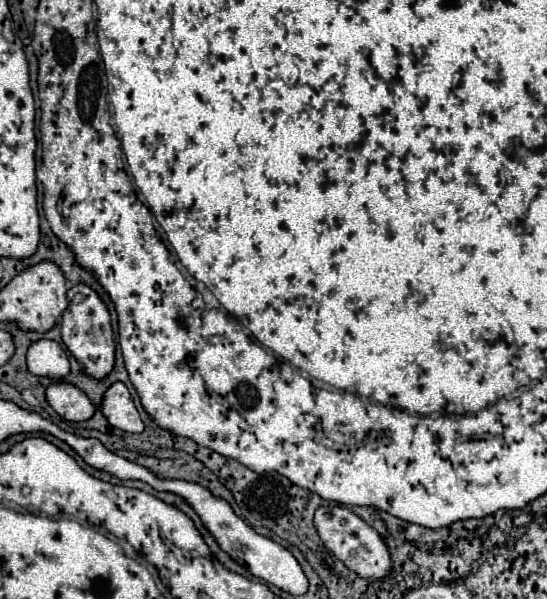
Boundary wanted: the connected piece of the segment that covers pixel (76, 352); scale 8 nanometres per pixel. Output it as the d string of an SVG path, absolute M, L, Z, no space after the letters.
M76 285L68 291L68 309L62 315L62 341L74 359L84 367L92 379L106 379L114 369L114 333L110 327L110 313L100 297L86 285Z

